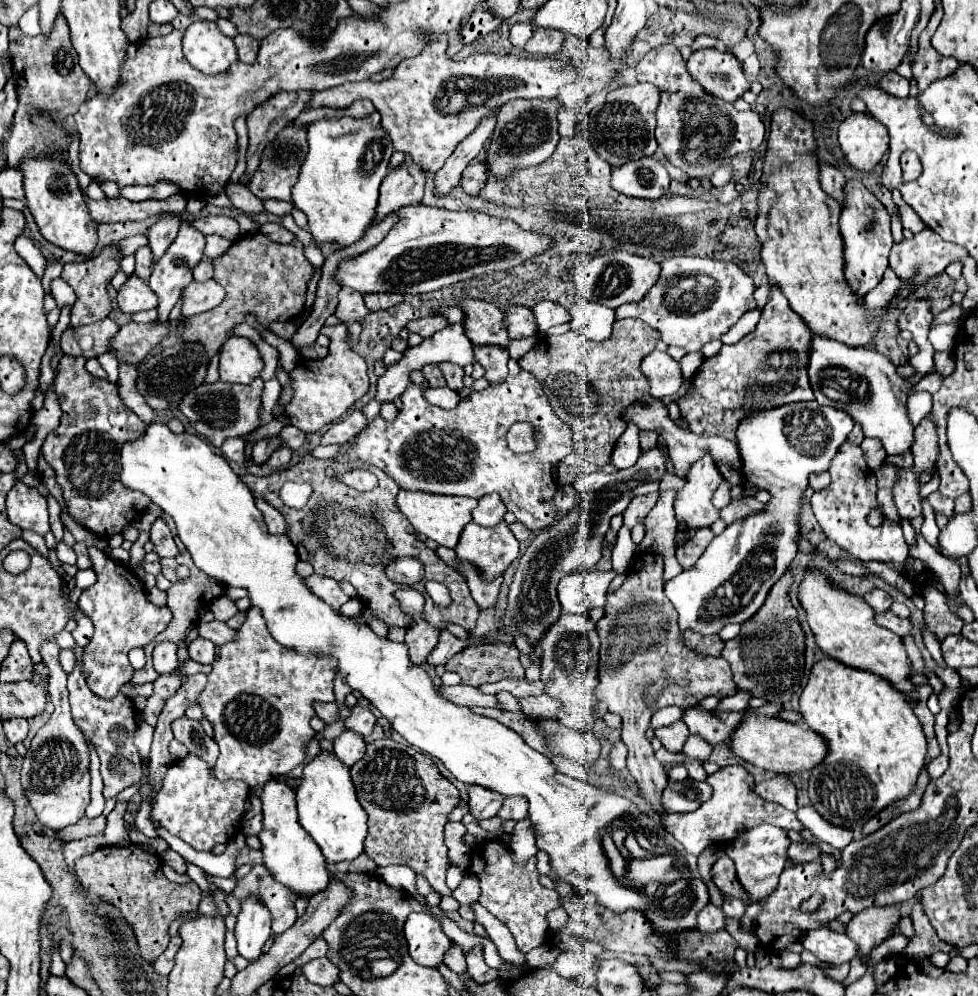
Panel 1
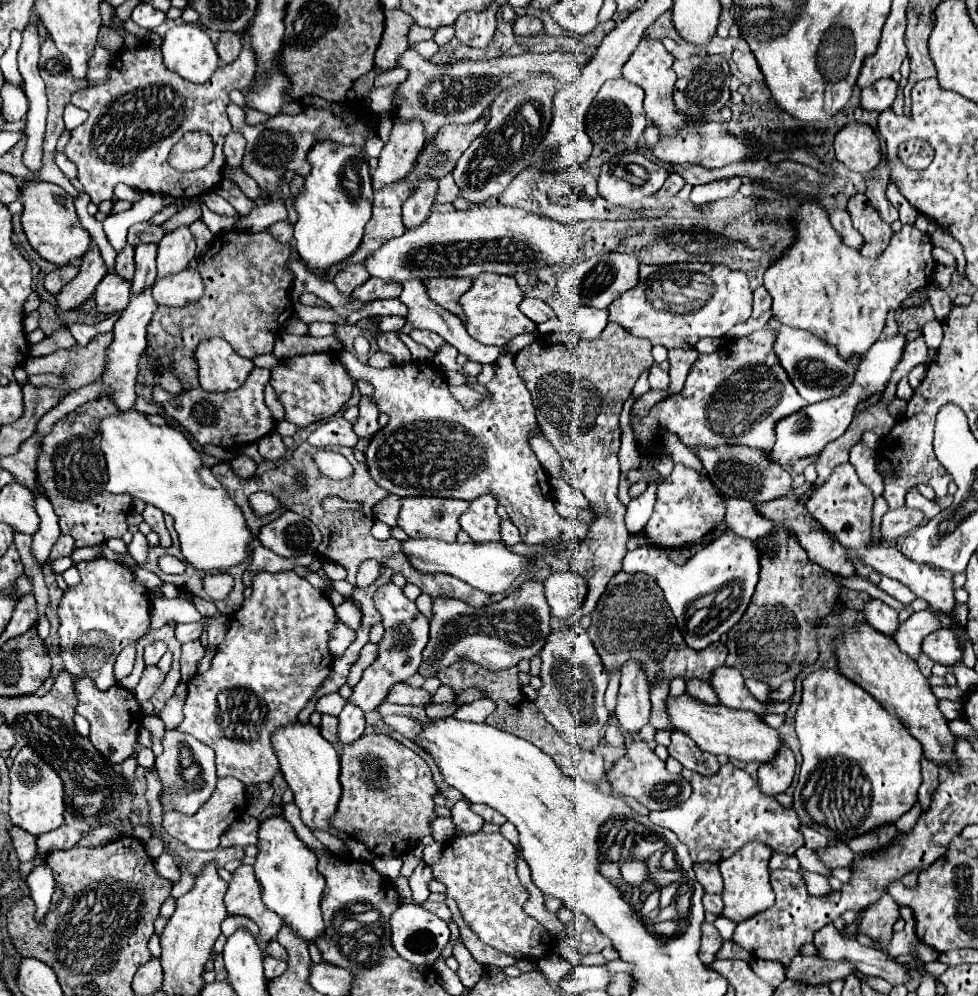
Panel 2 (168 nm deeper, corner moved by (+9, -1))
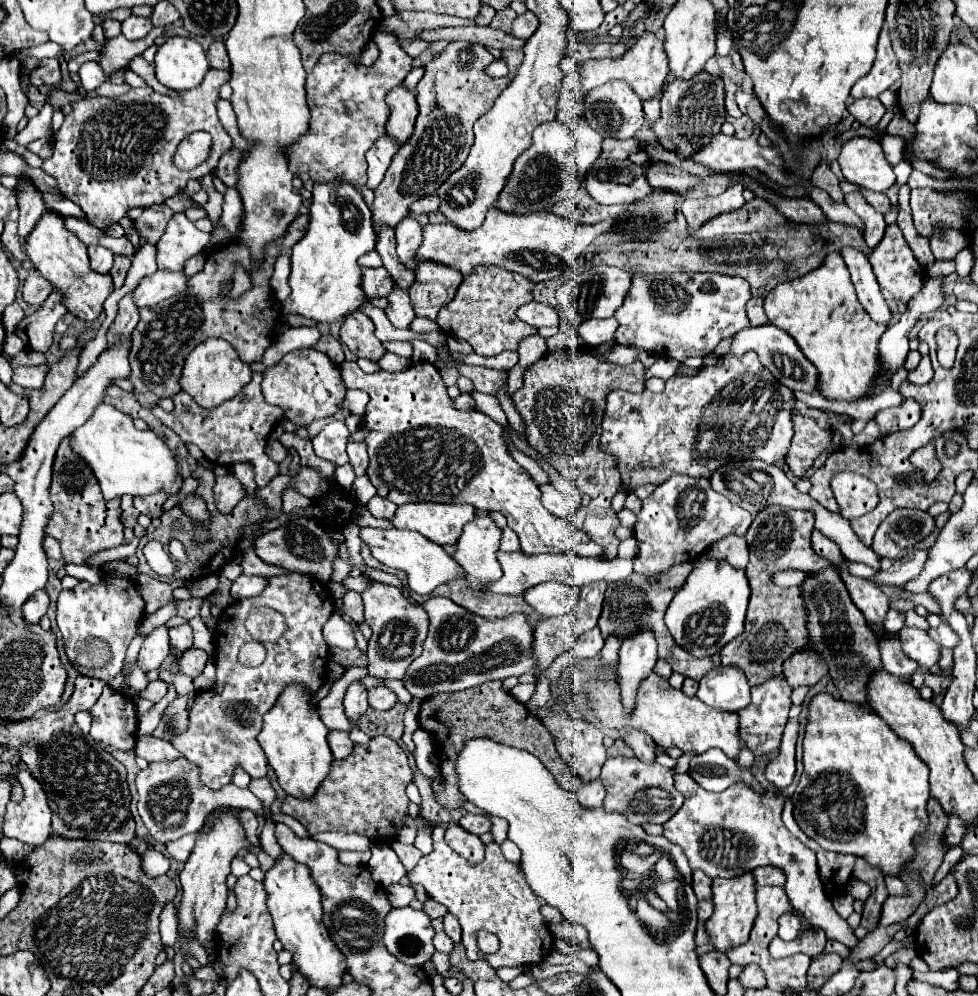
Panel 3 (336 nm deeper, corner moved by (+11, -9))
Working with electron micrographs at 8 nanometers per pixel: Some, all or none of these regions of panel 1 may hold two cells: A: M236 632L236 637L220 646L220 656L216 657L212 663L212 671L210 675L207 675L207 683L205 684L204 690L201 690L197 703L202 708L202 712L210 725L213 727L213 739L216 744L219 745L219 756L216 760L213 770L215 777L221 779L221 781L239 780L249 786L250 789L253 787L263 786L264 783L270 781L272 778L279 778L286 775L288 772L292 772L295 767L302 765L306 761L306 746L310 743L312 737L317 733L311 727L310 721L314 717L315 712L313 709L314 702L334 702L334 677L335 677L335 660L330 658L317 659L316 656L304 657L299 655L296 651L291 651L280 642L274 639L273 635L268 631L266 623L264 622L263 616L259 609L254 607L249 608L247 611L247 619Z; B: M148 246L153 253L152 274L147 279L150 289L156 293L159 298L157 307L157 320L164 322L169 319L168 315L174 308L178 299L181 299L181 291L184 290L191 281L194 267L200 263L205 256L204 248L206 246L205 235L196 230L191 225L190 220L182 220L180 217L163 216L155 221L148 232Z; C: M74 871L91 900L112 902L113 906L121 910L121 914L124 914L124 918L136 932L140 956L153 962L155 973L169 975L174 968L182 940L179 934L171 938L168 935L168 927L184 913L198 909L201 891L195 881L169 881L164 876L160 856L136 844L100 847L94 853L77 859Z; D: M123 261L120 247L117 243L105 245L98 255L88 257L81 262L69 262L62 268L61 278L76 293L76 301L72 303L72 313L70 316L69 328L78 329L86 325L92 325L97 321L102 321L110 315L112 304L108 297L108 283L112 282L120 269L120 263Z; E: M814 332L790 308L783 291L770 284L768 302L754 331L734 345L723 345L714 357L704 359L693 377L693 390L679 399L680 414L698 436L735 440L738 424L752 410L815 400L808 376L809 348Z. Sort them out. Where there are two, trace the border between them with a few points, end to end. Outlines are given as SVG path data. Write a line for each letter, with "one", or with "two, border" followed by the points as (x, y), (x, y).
A: one
B: two, border (182, 220), (176, 236), (155, 262)
C: two, border (170, 937), (169, 943), (164, 950), (152, 961)
D: one
E: one

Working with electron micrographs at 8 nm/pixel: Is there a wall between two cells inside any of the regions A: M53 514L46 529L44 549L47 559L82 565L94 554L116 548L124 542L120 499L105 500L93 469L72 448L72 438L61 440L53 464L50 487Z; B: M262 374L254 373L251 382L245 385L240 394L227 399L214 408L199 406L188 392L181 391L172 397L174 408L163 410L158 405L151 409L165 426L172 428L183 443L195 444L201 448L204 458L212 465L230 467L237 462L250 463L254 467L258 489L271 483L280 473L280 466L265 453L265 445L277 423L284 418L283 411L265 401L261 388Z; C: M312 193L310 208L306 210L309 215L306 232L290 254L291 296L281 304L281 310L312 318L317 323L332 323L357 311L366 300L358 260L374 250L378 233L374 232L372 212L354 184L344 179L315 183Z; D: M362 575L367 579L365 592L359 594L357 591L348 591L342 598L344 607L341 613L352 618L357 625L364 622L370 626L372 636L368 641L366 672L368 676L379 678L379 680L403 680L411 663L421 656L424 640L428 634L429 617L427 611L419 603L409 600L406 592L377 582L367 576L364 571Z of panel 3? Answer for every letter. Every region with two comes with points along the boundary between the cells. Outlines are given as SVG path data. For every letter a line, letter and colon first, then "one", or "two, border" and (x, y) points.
A: two, border (46, 535), (51, 535), (58, 542), (62, 558)
B: one
C: one
D: two, border (362, 594), (361, 599), (365, 621)

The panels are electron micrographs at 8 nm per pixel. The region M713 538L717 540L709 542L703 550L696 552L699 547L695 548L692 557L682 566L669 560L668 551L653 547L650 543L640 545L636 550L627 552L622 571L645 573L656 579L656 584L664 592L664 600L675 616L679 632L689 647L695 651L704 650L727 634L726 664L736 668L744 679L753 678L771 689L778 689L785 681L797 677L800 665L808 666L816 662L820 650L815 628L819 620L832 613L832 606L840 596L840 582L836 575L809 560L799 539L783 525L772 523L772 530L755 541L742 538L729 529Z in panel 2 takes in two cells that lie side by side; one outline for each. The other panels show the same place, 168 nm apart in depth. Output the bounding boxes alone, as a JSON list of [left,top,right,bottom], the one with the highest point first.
[[726,523,840,689],[622,529,760,651]]

